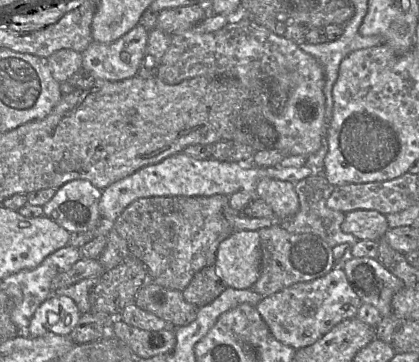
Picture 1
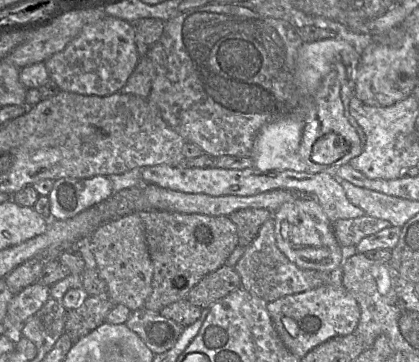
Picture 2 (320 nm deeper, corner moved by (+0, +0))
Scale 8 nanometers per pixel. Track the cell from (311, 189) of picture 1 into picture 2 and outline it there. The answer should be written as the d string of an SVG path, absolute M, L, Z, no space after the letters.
M364 215L354 219L340 219L332 222L333 231L339 244L357 246L365 237L392 226L390 222Z

